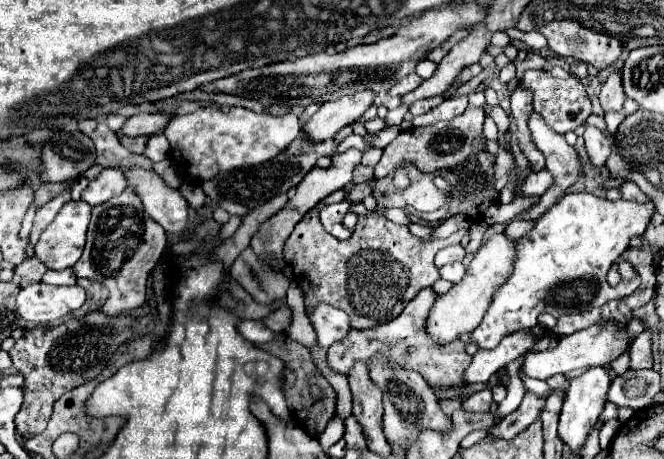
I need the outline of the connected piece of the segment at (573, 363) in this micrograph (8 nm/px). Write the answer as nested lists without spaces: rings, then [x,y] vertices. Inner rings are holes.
[[[588,327],[588,331],[576,331],[576,335],[560,337],[558,345],[552,349],[528,353],[518,371],[532,379],[548,379],[556,373],[568,373],[568,371],[580,369],[580,367],[608,365],[614,357],[618,357],[620,353],[626,351],[626,345],[628,345],[628,335],[626,335],[624,327],[620,327],[620,331],[616,331],[616,327],[612,327],[612,331],[604,331],[604,327]]]

